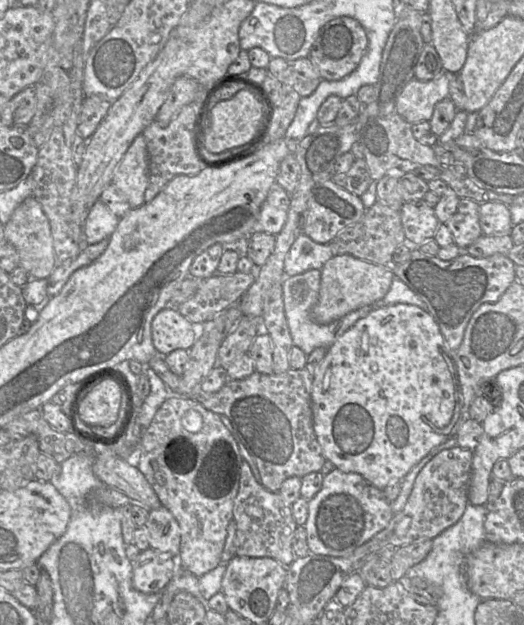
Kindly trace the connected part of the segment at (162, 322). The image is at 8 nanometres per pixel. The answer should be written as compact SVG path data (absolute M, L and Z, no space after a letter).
M168 306L154 317L151 333L158 354L166 356L176 349L189 350L194 345L199 330L177 308Z

